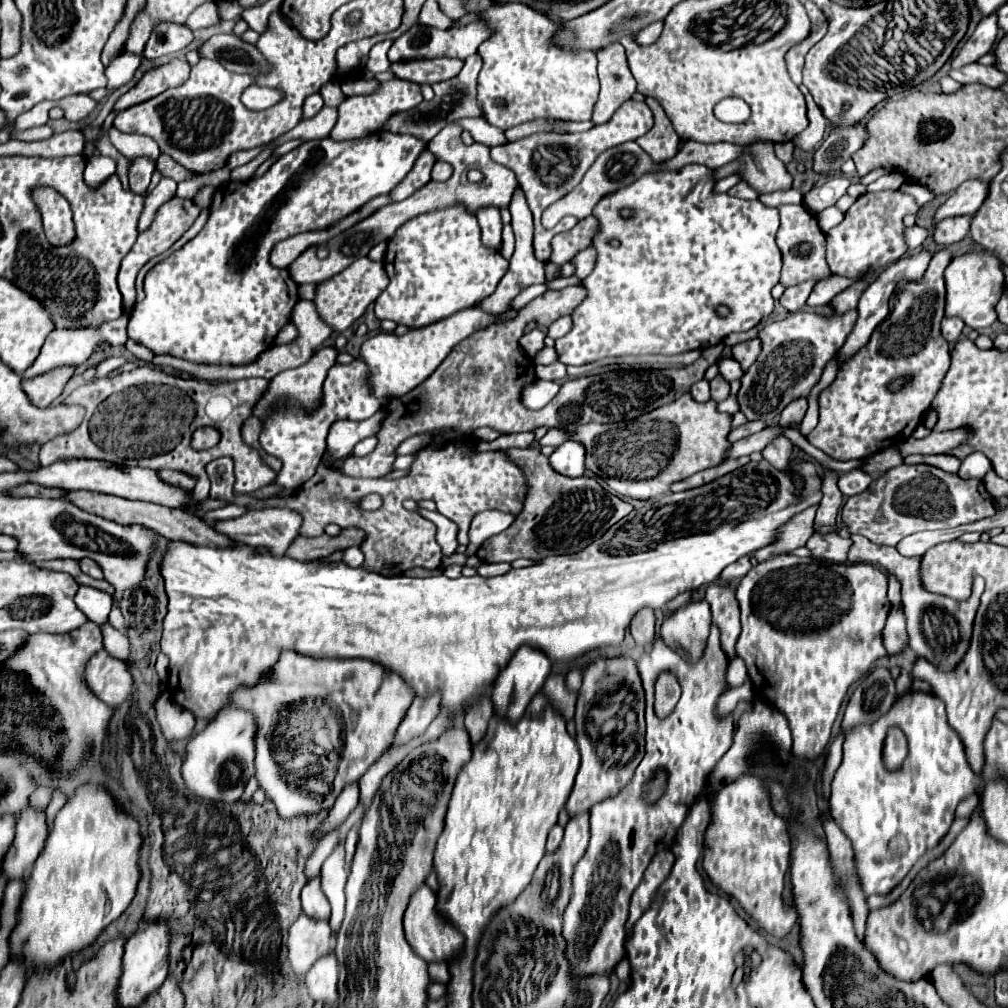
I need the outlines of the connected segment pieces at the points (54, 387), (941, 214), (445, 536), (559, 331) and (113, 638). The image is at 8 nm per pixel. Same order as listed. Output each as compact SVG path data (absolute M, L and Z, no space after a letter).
M60 367L60 369L48 371L44 375L38 375L34 379L22 381L22 389L36 407L44 409L62 393L62 389L64 389L66 381L72 377L72 373L74 373L74 367Z
M970 179L964 181L962 187L958 187L934 213L934 221L952 217L952 215L972 215L986 199L988 195L988 183Z
M420 509L420 513L438 527L438 545L442 547L442 553L444 553L444 555L452 555L452 553L456 551L456 547L458 547L458 541L456 541L458 525L456 525L454 521L446 519L444 515L436 513L436 511Z
M570 315L560 317L560 319L556 319L556 321L548 327L548 335L550 335L552 339L558 339L560 335L566 335L566 333L570 331L570 327L572 327L572 319L570 319Z
M108 623L102 627L102 633L104 633L104 649L112 657L122 659L122 661L128 663L128 651L130 651L128 639L120 631L116 631L112 625L108 625Z

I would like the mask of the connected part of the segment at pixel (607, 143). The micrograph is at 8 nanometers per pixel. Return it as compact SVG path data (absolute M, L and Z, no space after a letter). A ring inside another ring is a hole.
M630 99L612 115L610 121L606 121L604 125L594 125L590 131L562 133L562 135L560 133L536 133L536 135L518 139L514 143L504 143L504 145L490 149L490 155L496 163L504 163L516 173L518 183L528 199L528 207L534 213L534 253L538 261L550 259L550 241L556 233L570 231L578 222L574 216L566 216L554 229L544 229L540 225L542 211L554 201L558 201L560 197L564 197L566 193L570 193L580 183L586 169L592 165L592 161L602 151L627 141L635 141L648 133L652 125L654 125L654 115L648 109L648 105L642 101Z

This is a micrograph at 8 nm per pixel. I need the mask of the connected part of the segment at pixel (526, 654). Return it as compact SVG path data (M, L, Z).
M526 645L520 647L492 687L494 713L500 715L502 719L508 719L508 723L518 723L520 717L524 715L530 699L542 689L548 673L550 673L550 659L542 651L526 647Z

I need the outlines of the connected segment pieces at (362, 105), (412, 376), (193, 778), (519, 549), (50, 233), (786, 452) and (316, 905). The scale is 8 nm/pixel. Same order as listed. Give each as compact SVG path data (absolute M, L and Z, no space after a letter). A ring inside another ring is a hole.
M400 79L384 81L382 87L372 93L372 95L358 95L358 97L348 97L340 107L338 107L338 123L334 127L332 139L358 139L366 137L368 133L374 133L380 129L380 125L398 111L406 111L414 107L416 103L422 101L422 93L416 85L412 83L400 83Z
M470 307L456 315L450 315L448 319L440 319L440 323L432 323L432 327L420 327L416 331L410 329L406 335L378 333L378 335L366 339L360 349L360 359L370 369L368 385L370 385L372 395L376 395L376 399L380 399L380 405L388 403L388 399L392 395L406 395L408 391L418 387L422 381L426 381L438 369L438 365L454 349L454 345L458 345L468 335L472 335L474 331L486 327L494 321L496 321L494 315L488 315L478 307ZM374 355L380 355L380 359L374 359Z
M222 709L206 725L202 733L192 737L186 745L182 763L182 779L190 791L202 799L236 803L244 785L254 775L254 717L244 709Z
M536 447L505 451L512 462L526 471L530 491L526 495L524 511L514 519L514 523L506 531L490 537L478 549L476 556L482 562L512 563L514 559L520 559L520 557L536 561L548 555L576 553L584 549L596 537L602 537L614 523L618 523L622 517L626 517L634 509L630 503L618 499L616 495L600 487L596 477L582 475L576 479L568 479L566 475L552 471L548 457L542 455L540 449Z
M36 187L36 191L32 191L32 201L40 207L48 241L54 247L68 245L74 239L74 223L68 201L58 191L52 191L52 187Z
M780 435L780 439L772 439L772 443L768 443L768 447L764 447L762 451L764 459L768 459L770 465L774 465L776 469L788 469L790 453L792 453L792 443L784 435Z
M314 877L304 885L300 901L302 901L302 911L312 919L324 919L324 921L330 919L330 903L320 887L320 877Z

